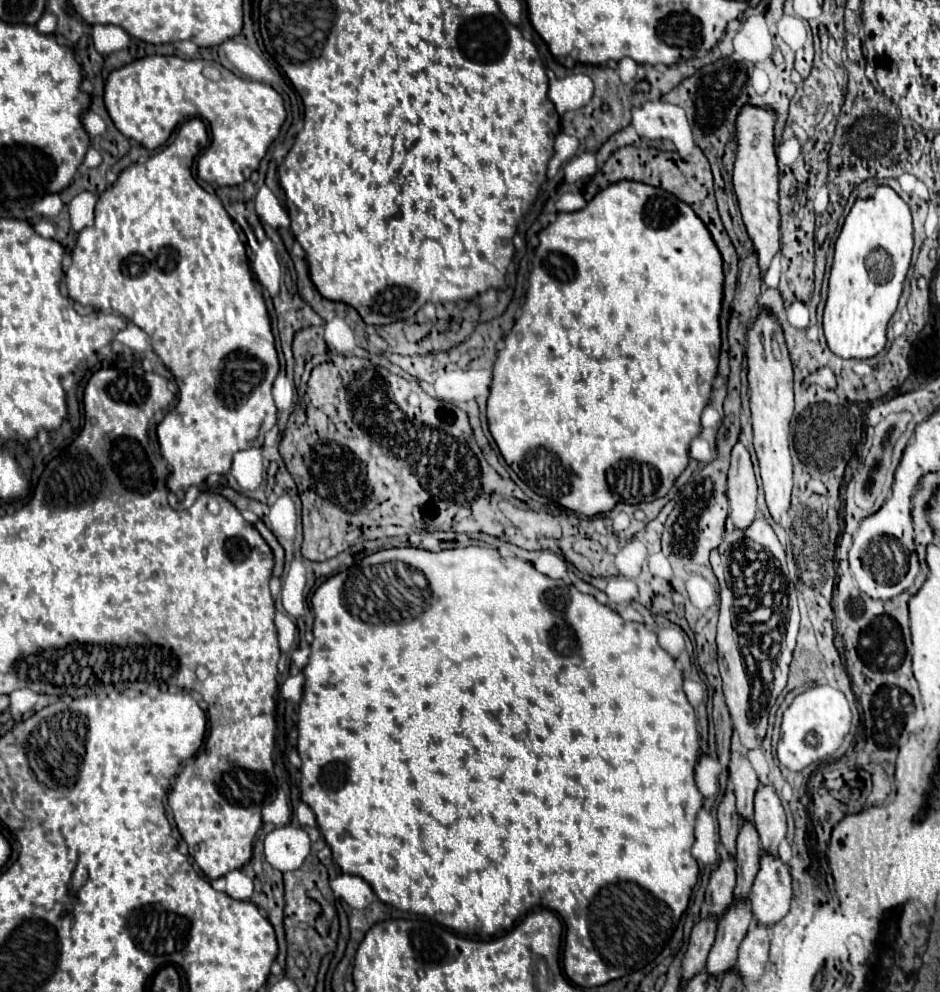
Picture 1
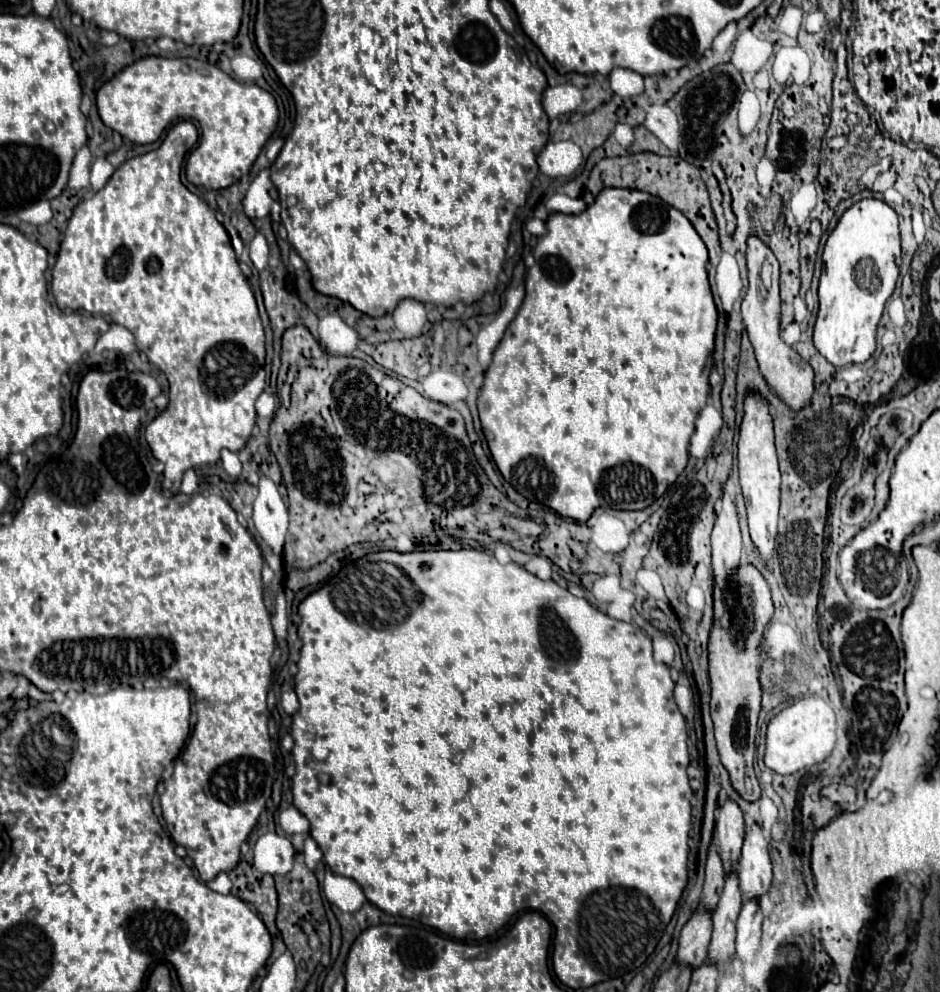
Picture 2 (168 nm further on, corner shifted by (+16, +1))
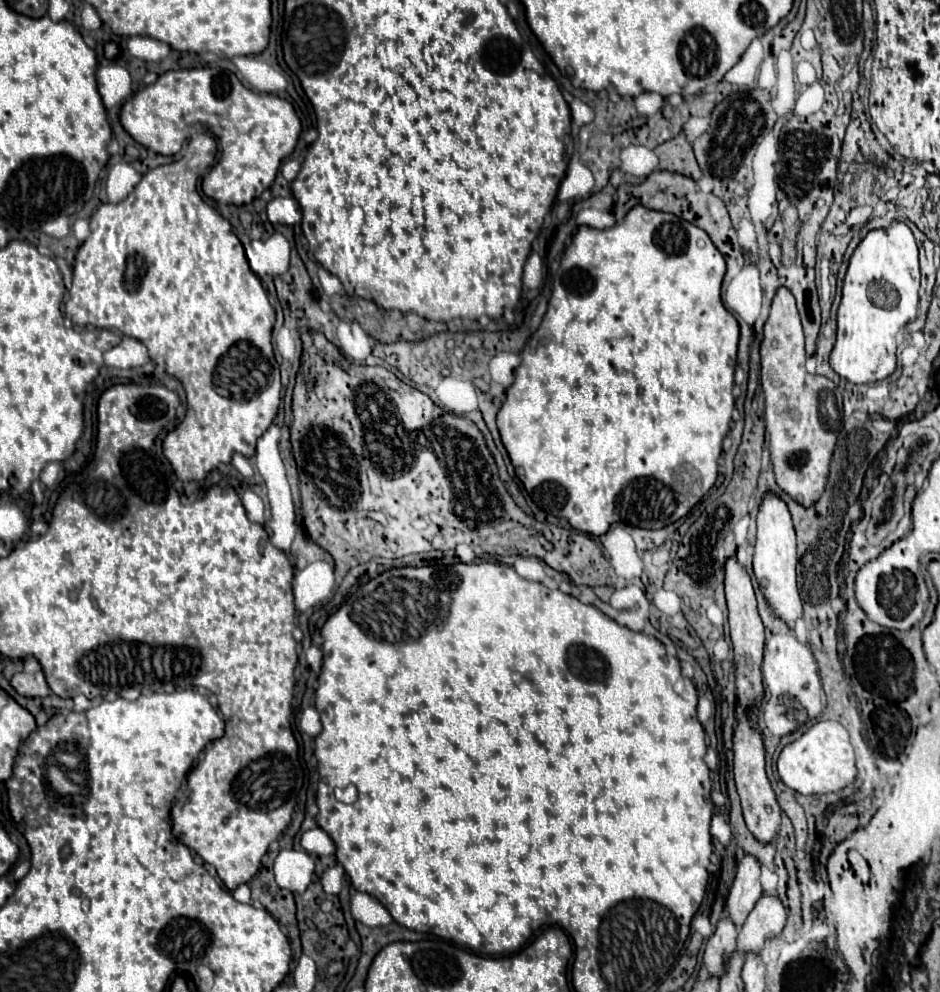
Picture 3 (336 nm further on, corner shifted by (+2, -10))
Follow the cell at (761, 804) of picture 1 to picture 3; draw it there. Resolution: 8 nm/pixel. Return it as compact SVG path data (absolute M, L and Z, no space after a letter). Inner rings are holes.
M762 894L738 934L738 950L742 950L744 954L762 952L764 942L780 934L784 924L786 908L778 894Z

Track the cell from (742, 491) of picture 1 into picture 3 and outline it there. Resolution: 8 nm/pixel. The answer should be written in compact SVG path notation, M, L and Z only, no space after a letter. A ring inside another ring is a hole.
M730 556L724 564L726 570L726 600L730 610L730 638L734 646L734 672L736 672L736 690L738 690L738 702L742 708L750 708L756 704L758 698L762 698L762 648L764 648L764 626L758 614L756 596L752 588L752 578L748 570L738 562L736 556Z

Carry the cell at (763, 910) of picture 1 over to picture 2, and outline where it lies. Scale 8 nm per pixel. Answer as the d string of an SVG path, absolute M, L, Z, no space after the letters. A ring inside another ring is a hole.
M742 903L742 911L738 915L738 937L736 937L736 957L748 961L754 957L760 945L760 925L762 913L758 903Z

